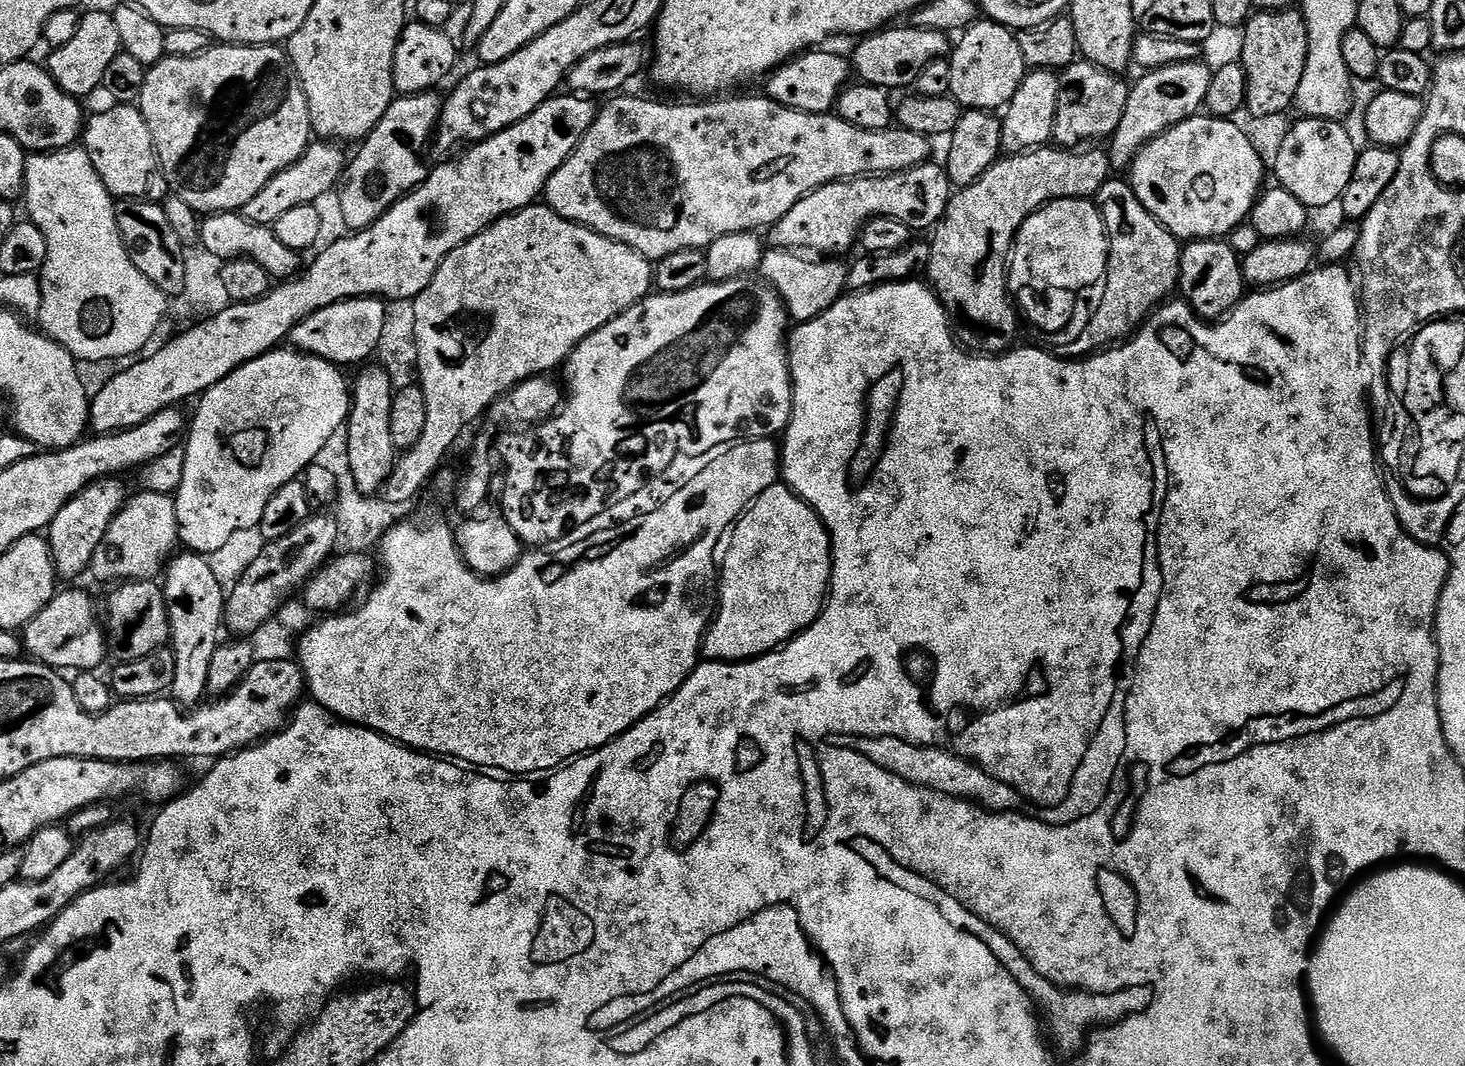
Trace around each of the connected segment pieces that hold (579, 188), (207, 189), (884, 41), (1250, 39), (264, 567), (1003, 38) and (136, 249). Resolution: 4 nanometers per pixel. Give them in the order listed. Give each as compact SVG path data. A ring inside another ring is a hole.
M617 95L608 105L601 107L596 113L596 120L590 126L575 150L562 162L559 170L548 180L546 189L547 207L553 208L562 218L572 220L576 224L583 224L585 228L593 228L611 240L630 246L635 252L640 252L649 260L655 262L666 258L666 254L674 254L674 250L683 248L698 248L706 250L718 238L735 232L750 232L753 230L767 229L777 224L808 192L815 188L826 186L835 180L850 180L858 176L873 174L887 174L889 172L905 172L925 163L932 152L928 145L929 137L922 133L899 126L883 128L882 130L862 130L858 126L850 126L841 116L835 114L814 114L813 112L799 112L793 108L782 106L778 102L768 99L767 95L736 96L731 98L712 98L709 104L659 104L656 100L643 100L640 96Z
M221 43L219 46L209 48L206 52L198 53L197 56L168 56L159 60L157 64L145 71L138 107L141 114L144 115L146 126L150 126L156 155L160 157L160 166L164 169L164 176L168 179L169 189L175 196L182 198L182 202L186 202L200 214L243 210L246 202L250 202L250 198L254 198L264 189L266 182L270 182L282 170L286 170L291 164L298 162L308 145L314 140L308 99L302 90L300 79L296 76L296 71L292 69L292 61L289 60L287 51L275 44L249 46Z
M888 26L879 32L865 35L859 41L860 44L853 52L850 52L850 64L861 81L873 84L879 88L895 90L915 85L922 66L926 66L934 60L945 59L950 52L950 36L947 32L938 30L917 28L896 28L900 26Z
M1295 7L1280 12L1257 11L1242 28L1239 64L1246 74L1246 112L1249 117L1285 113L1293 105L1306 67L1307 30L1303 11Z
M335 513L309 515L306 522L280 539L267 541L248 564L240 581L227 593L223 623L240 638L251 637L266 620L322 568L338 546L338 524Z
M980 18L965 28L957 40L960 41L955 41L950 52L950 96L964 110L992 112L1007 108L1026 75L1016 32L1005 24Z
M150 200L115 201L116 221L122 242L130 254L130 262L138 266L140 273L158 290L165 294L184 291L184 253L186 245L174 234L174 226L170 226L170 218L166 218L163 207Z

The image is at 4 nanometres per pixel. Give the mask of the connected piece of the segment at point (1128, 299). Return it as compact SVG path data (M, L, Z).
M1110 178L1100 187L1098 193L1098 207L1104 225L1108 231L1108 273L1104 276L1100 305L1092 316L1092 321L1080 332L1080 337L1072 344L1071 355L1084 358L1097 350L1107 349L1117 342L1133 335L1136 329L1148 319L1150 313L1165 299L1168 291L1177 287L1180 279L1180 250L1181 241L1173 236L1167 228L1163 228L1152 215L1138 202L1131 183L1124 184L1116 178Z

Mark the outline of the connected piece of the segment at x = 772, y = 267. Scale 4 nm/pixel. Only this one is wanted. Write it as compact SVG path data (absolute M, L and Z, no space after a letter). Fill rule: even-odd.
M769 247L767 251L765 251L758 272L766 283L772 285L773 290L775 290L781 300L784 301L784 307L789 317L791 317L793 321L803 322L805 320L818 318L823 312L830 310L830 306L834 306L838 303L841 296L845 295L846 289L848 288L849 265L847 263L843 264L840 260L843 259L809 258L807 255L790 248Z

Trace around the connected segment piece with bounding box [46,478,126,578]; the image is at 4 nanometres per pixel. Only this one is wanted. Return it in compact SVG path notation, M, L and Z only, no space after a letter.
M105 478L86 486L74 499L66 502L62 510L58 510L54 522L48 525L46 539L52 551L57 577L80 576L91 569L98 542L102 542L110 522L126 503L126 491L118 481L116 478Z

